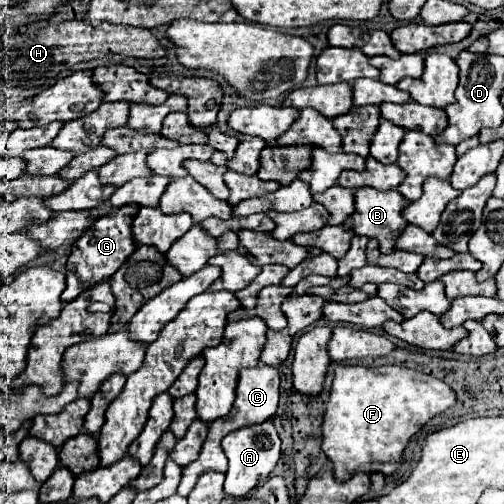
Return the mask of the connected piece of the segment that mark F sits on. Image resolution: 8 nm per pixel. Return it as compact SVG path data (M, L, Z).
M336 367L330 399L326 403L324 423L322 423L322 451L334 465L334 477L338 481L348 481L354 473L384 473L396 471L402 461L402 451L408 439L434 415L440 415L456 403L454 391L440 379L406 367Z

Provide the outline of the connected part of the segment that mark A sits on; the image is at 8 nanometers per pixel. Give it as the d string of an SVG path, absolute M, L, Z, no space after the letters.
M268 419L258 425L248 425L242 429L236 429L228 433L222 439L222 449L228 457L228 471L226 471L226 481L224 481L224 491L226 495L234 497L244 497L250 493L258 483L266 481L272 469L276 467L276 461L280 459L280 437L276 433L274 423Z

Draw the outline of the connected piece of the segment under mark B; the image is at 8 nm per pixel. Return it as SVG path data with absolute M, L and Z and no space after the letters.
M360 187L360 189L356 189L354 197L356 197L356 211L354 211L354 215L350 215L344 221L344 227L356 231L358 235L376 239L380 243L380 251L382 253L392 253L398 237L402 235L402 231L408 225L408 221L402 217L402 209L410 201L406 197L402 197L402 193L398 193L396 189L380 191L380 189L372 189L372 187Z

